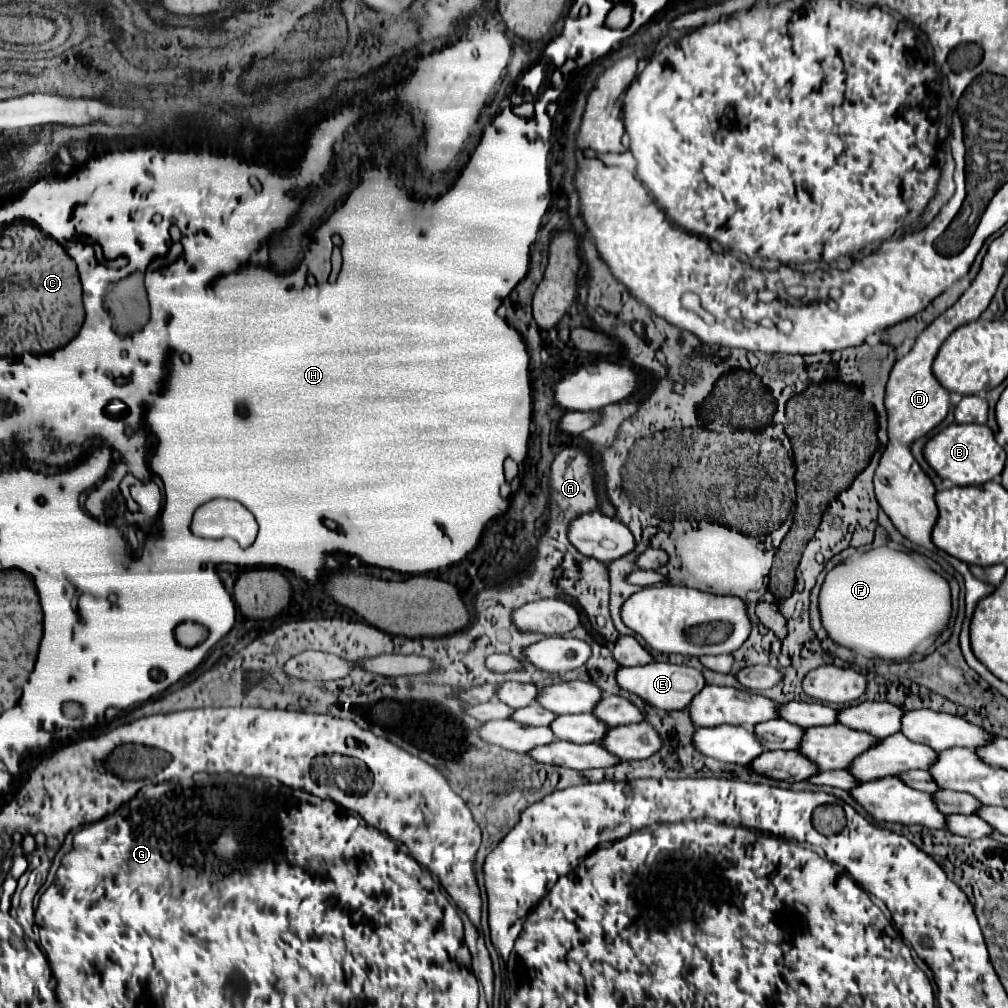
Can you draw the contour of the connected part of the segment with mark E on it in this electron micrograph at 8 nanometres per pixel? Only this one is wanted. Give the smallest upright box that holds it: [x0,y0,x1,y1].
[616,662,704,710]

